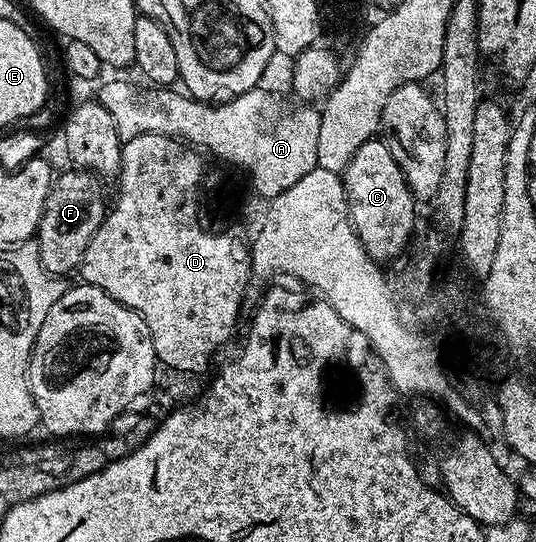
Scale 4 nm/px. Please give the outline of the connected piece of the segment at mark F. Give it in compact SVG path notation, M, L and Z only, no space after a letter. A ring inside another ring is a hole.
M71 169L72 171L64 171L55 176L52 180L52 188L46 197L46 205L44 212L40 218L40 224L34 236L34 242L38 249L38 257L42 261L42 265L47 269L49 275L57 277L68 277L68 274L75 272L79 268L82 257L86 253L86 245L90 245L90 241L94 237L94 233L102 225L106 214L106 203L104 207L104 191L101 180L93 175L91 171L83 169Z

